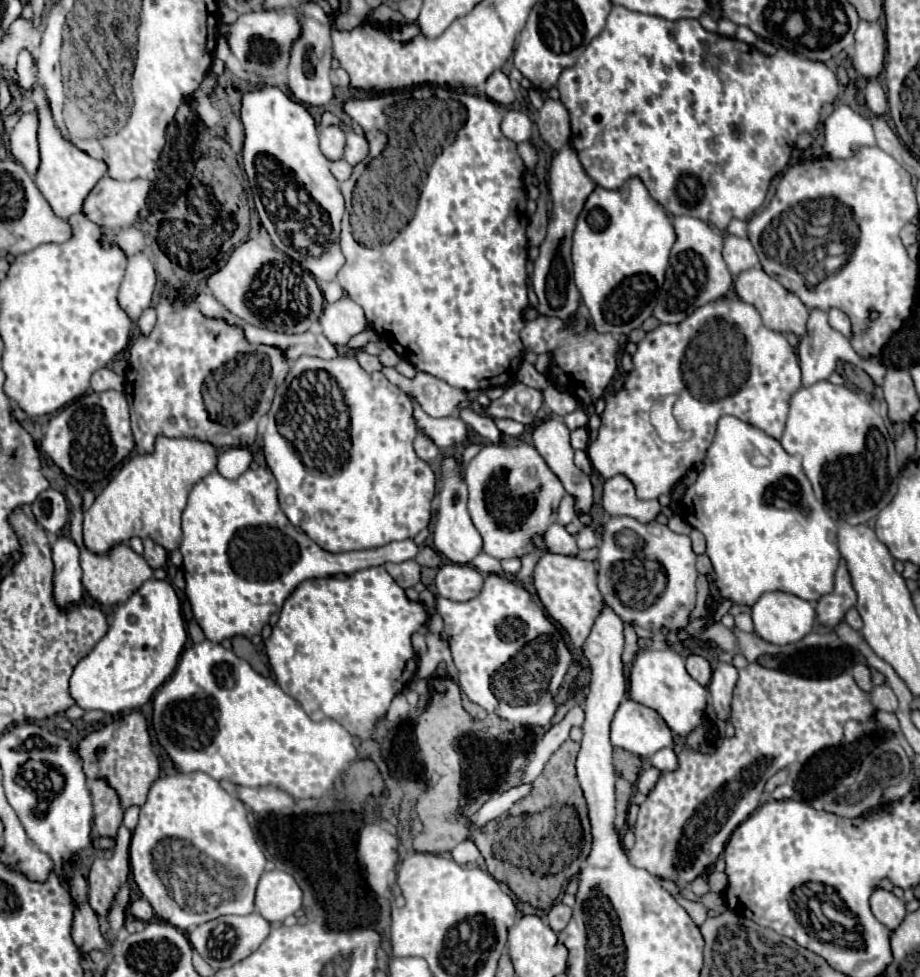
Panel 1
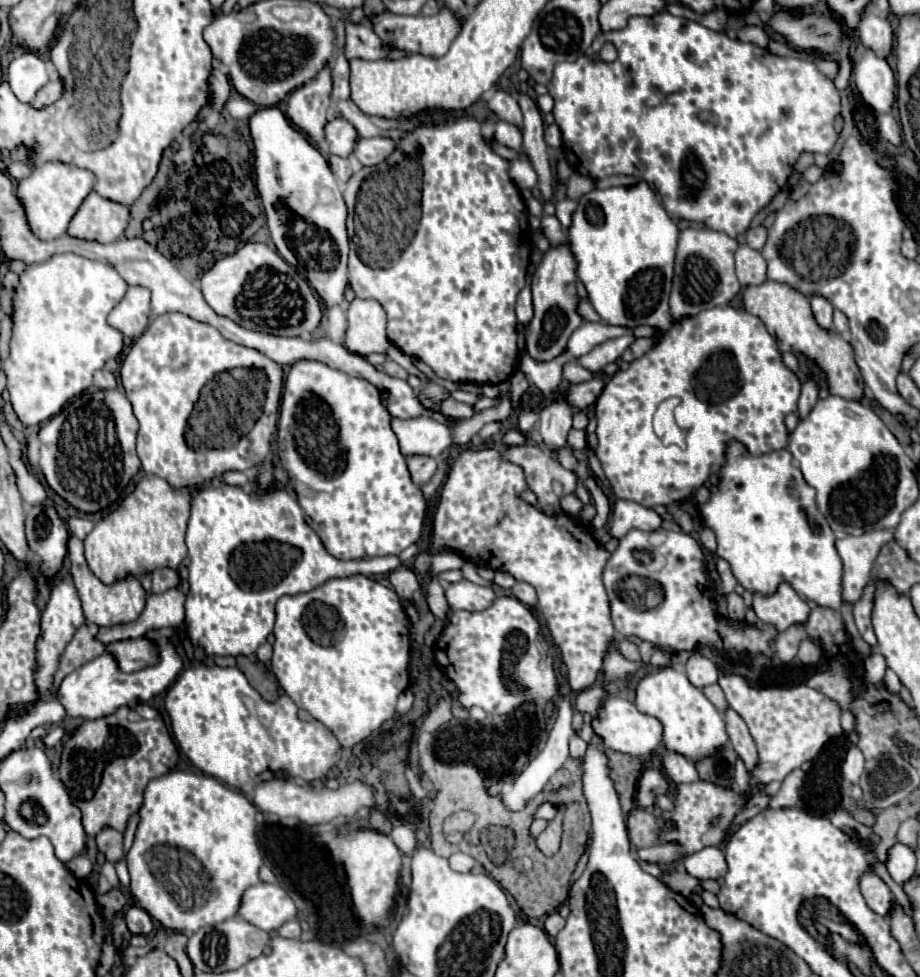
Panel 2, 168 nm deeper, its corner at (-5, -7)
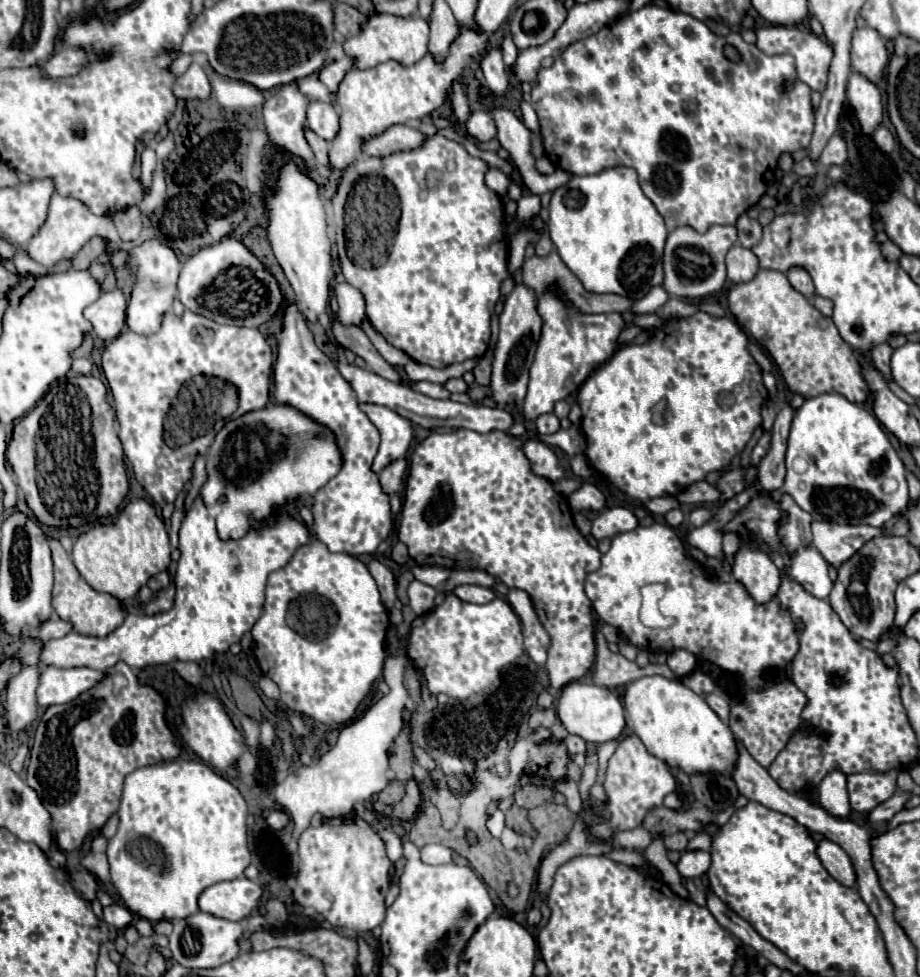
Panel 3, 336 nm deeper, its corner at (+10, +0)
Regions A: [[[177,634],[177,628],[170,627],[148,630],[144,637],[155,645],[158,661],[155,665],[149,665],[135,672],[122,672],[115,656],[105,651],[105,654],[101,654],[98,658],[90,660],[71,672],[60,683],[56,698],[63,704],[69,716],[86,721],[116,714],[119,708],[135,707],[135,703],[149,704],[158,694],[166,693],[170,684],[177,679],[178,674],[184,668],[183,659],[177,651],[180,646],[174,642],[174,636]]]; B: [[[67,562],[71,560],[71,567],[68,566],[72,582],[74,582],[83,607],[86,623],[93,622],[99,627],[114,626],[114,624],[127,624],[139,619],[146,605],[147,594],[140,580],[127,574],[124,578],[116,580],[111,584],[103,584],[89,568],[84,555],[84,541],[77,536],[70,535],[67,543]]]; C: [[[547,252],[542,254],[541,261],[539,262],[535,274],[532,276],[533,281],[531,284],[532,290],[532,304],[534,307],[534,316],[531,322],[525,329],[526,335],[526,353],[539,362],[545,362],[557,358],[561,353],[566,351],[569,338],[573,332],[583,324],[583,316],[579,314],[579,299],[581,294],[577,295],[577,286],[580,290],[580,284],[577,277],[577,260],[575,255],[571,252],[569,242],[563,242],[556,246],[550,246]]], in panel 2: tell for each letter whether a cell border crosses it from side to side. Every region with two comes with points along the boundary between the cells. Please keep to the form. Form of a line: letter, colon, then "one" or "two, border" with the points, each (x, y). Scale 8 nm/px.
A: one
B: one
C: one

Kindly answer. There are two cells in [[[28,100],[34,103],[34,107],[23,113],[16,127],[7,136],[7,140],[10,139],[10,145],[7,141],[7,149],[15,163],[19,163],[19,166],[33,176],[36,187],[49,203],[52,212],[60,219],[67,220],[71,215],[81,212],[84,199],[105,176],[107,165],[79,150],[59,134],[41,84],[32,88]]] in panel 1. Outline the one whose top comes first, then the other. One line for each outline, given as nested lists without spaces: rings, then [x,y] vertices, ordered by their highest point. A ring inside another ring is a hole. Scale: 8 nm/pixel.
[[[36,84],[32,88],[29,98],[34,103],[39,113],[38,144],[40,163],[33,179],[36,187],[42,196],[49,203],[52,212],[60,219],[67,220],[71,215],[81,212],[84,199],[92,191],[96,183],[105,176],[107,165],[99,159],[94,159],[84,151],[79,150],[75,145],[63,138],[59,134],[53,121],[49,104],[41,84]]]
[[[33,107],[31,111],[23,113],[12,132],[7,136],[7,149],[11,152],[15,163],[25,169],[31,176],[36,174],[40,163],[38,130],[39,113]]]

